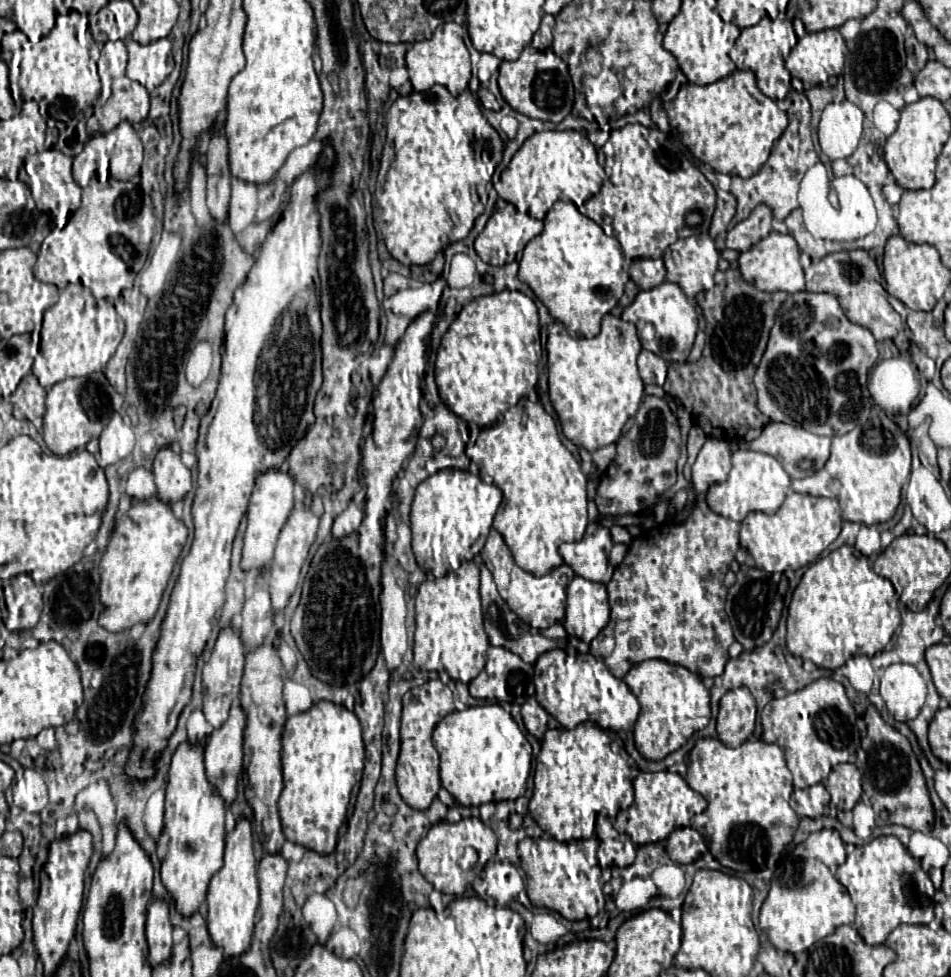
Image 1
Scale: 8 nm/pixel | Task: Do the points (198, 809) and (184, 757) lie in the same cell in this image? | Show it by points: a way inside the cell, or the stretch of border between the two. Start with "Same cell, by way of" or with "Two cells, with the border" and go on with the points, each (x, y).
Same cell, by way of (185, 785)

